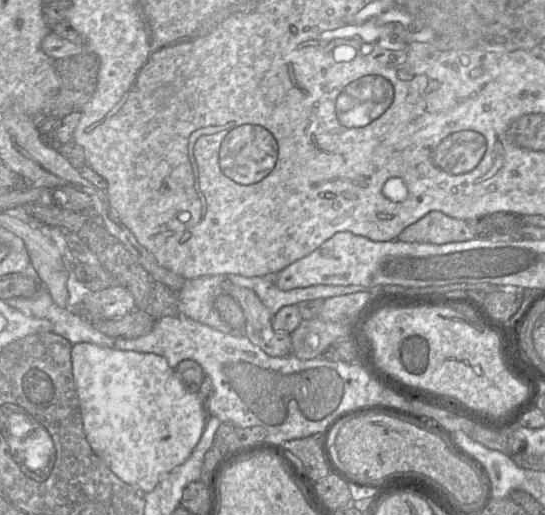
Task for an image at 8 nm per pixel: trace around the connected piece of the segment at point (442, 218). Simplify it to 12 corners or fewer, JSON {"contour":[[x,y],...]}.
{"contour":[[431,211],[396,240],[441,245],[476,236],[465,220]]}

